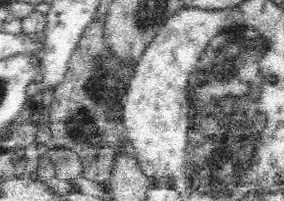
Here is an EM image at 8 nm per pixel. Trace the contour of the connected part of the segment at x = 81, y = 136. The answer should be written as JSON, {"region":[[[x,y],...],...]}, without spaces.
{"region":[[[107,16],[94,18],[72,54],[68,72],[63,84],[52,94],[49,109],[49,126],[52,132],[52,142],[57,147],[68,148],[76,153],[82,162],[83,176],[92,182],[107,185],[115,170],[119,155],[133,155],[130,142],[126,138],[126,125],[123,123],[123,97],[133,78],[135,62],[121,60],[105,38]]]}

